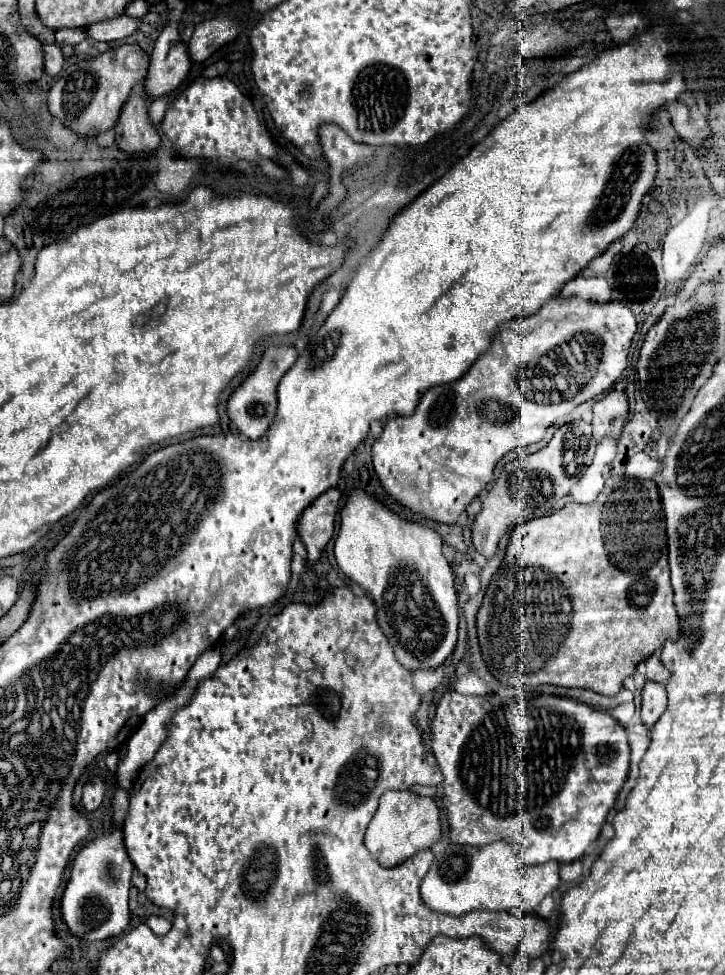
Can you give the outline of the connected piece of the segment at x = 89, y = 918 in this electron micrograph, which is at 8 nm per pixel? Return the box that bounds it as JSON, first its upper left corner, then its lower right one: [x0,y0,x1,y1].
[60,827,132,941]

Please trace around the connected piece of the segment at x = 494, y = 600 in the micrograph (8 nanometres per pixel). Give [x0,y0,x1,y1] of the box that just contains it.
[476,483,680,697]

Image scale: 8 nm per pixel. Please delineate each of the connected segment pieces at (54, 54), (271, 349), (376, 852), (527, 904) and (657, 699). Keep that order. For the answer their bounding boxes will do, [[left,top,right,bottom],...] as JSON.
[[44,45,64,77],[226,345,298,439],[364,791,442,867],[420,841,560,915],[642,681,666,727]]

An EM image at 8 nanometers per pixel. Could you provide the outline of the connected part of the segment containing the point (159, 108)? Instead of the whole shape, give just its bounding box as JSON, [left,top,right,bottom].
[150,97,168,125]

